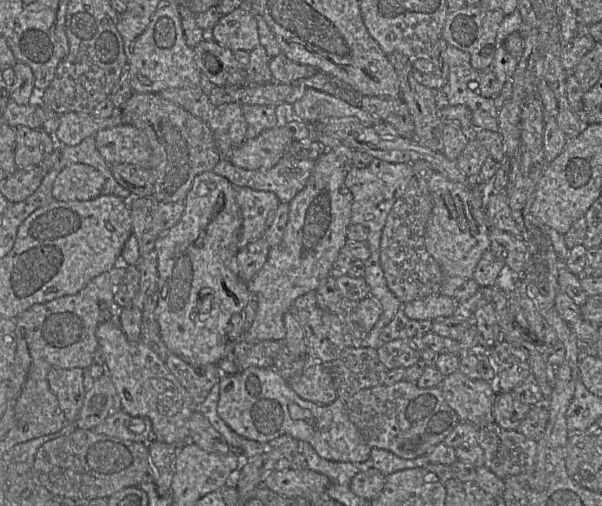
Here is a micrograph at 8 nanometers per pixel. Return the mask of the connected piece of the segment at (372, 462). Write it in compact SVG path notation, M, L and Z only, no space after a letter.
M372 448L369 458L360 463L351 463L355 467L359 467L360 471L368 469L377 469L384 476L409 468L424 468L429 463L426 455L417 457L415 459L404 459L394 453L380 449Z

